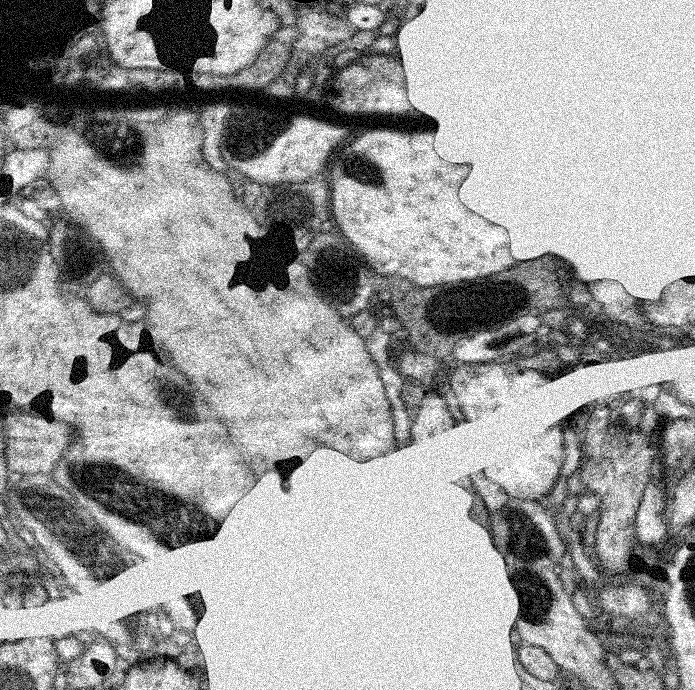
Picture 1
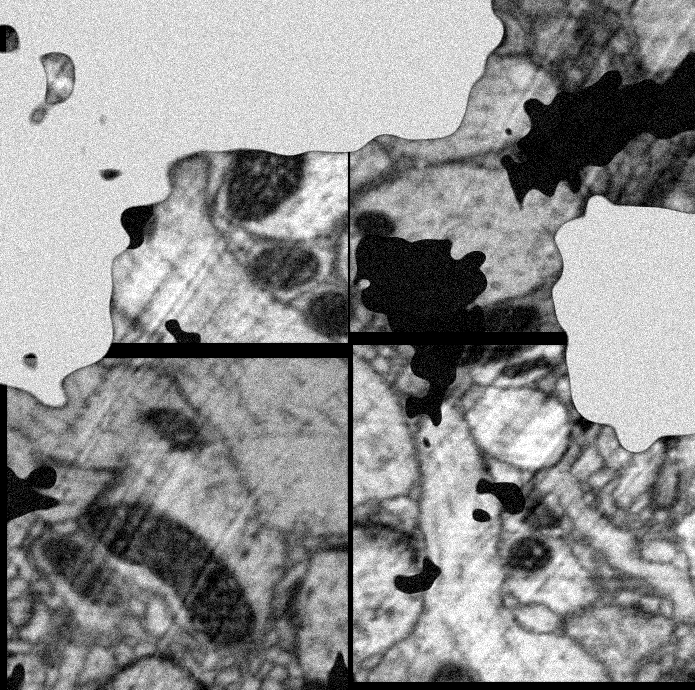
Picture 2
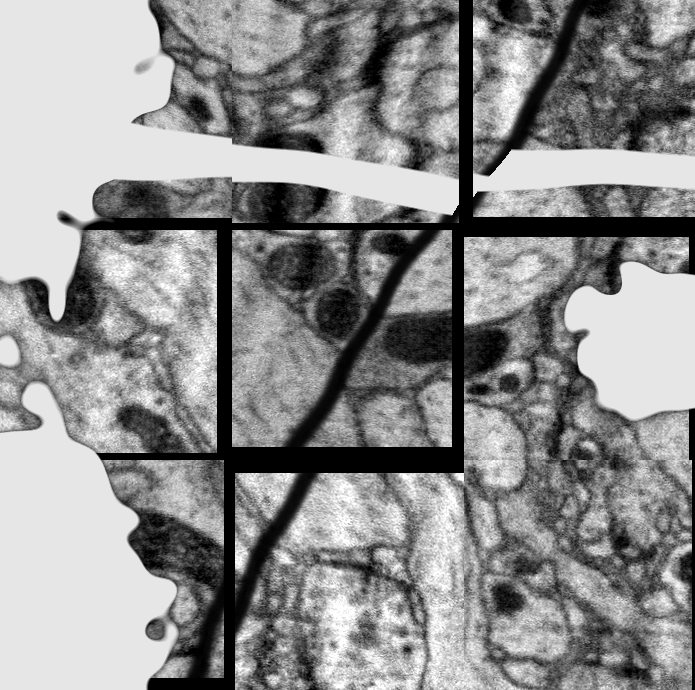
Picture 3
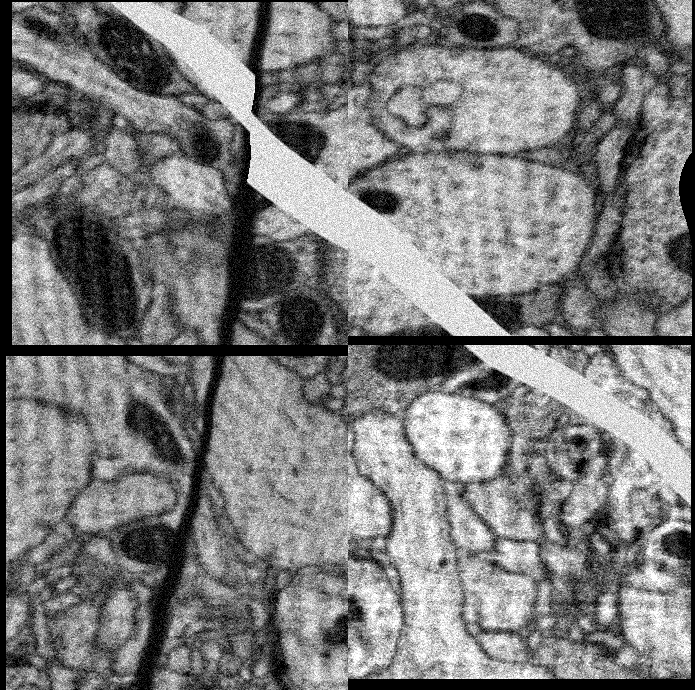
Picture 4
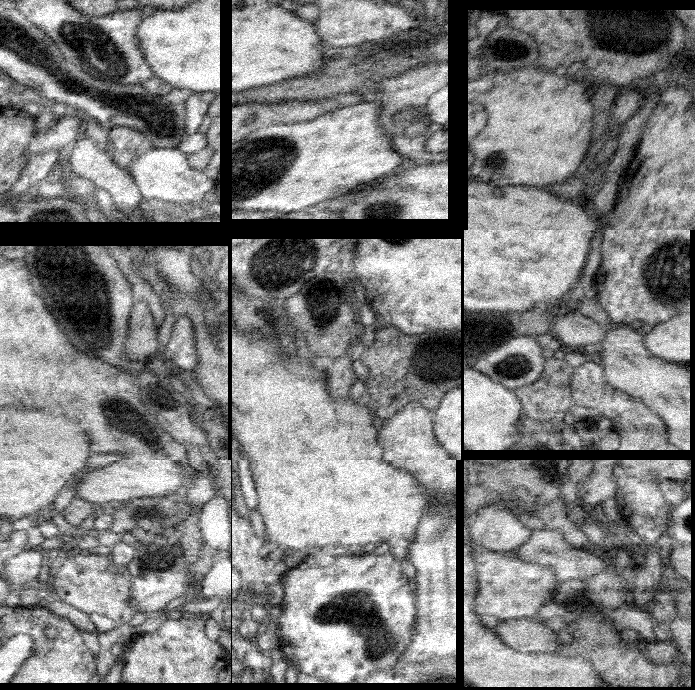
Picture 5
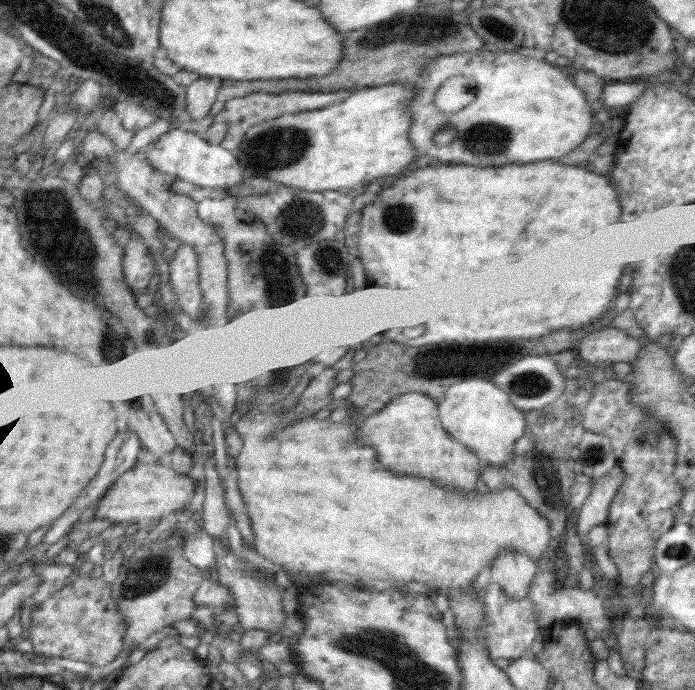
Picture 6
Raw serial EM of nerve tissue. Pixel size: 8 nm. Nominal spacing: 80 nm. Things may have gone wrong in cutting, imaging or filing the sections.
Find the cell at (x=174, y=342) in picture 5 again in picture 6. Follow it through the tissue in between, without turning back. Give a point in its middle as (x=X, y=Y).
(x=183, y=279)

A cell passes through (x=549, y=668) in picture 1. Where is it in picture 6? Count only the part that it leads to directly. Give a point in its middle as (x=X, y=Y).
(x=526, y=675)

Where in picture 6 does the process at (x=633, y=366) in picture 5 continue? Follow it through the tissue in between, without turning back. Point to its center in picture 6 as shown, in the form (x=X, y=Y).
(x=656, y=386)

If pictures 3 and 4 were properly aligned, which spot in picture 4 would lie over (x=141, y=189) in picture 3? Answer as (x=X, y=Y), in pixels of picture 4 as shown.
(x=152, y=196)

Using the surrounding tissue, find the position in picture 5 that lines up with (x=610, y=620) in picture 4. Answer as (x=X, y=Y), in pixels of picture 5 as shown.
(x=652, y=604)

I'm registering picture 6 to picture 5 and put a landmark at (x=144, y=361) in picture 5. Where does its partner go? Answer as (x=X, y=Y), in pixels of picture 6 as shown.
(x=137, y=305)

